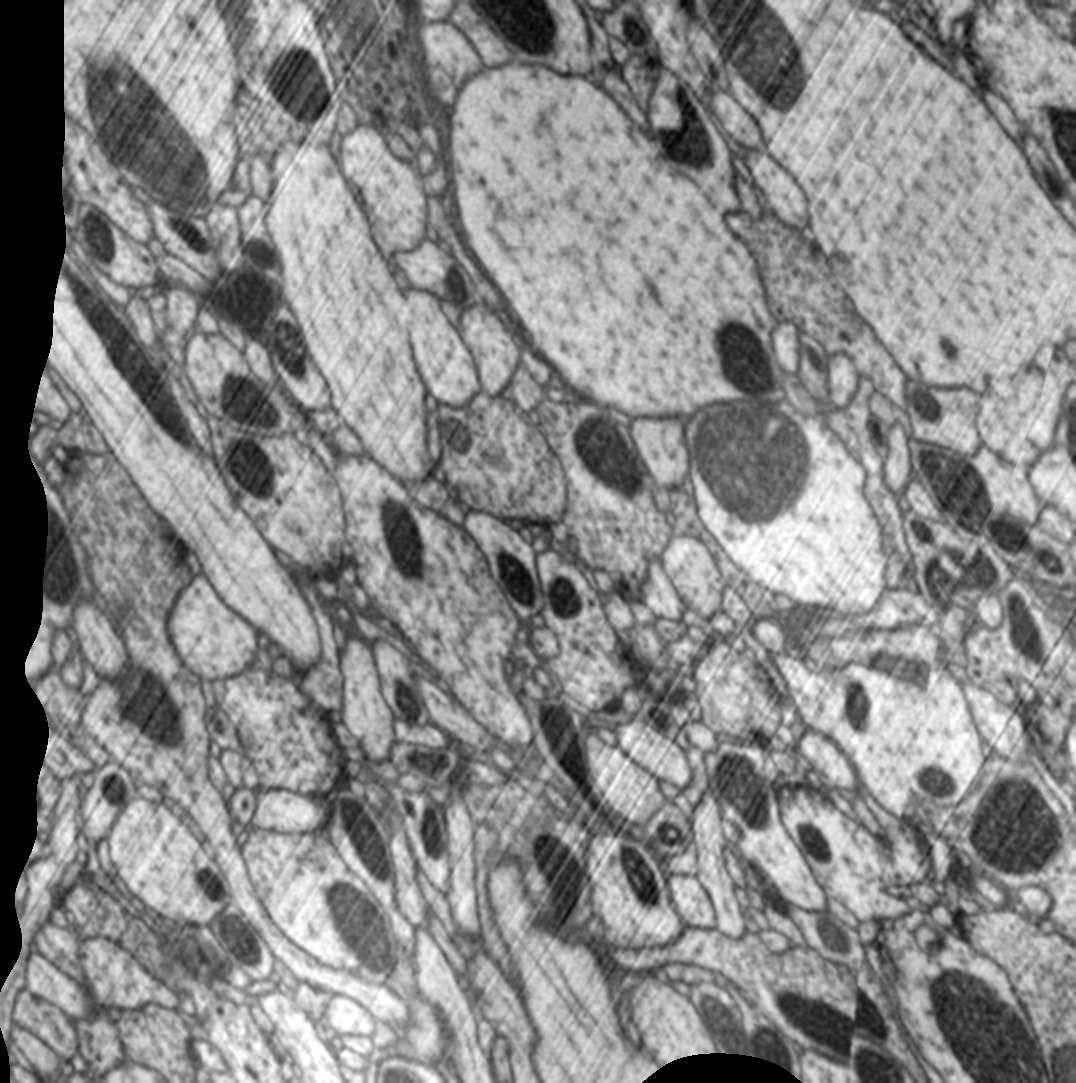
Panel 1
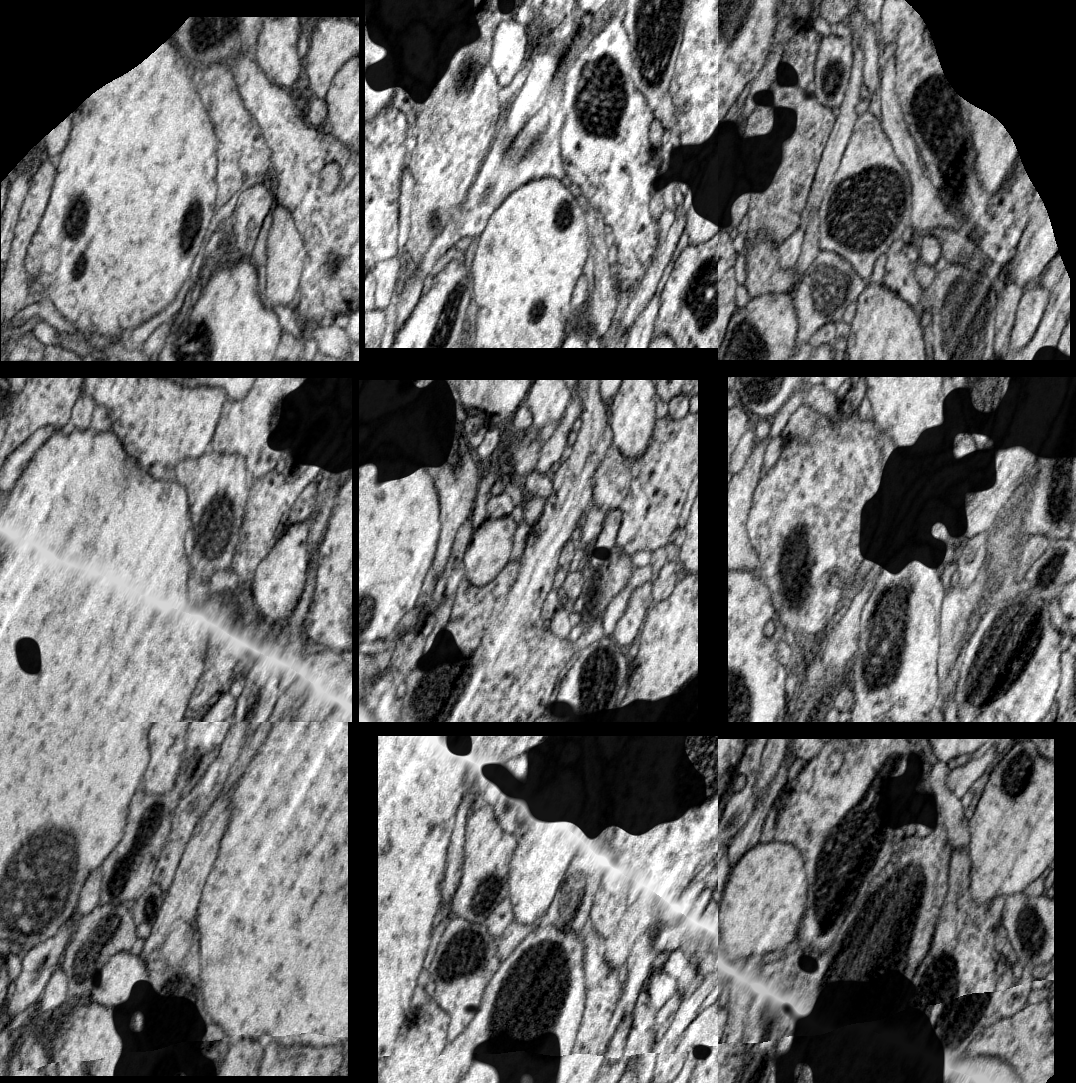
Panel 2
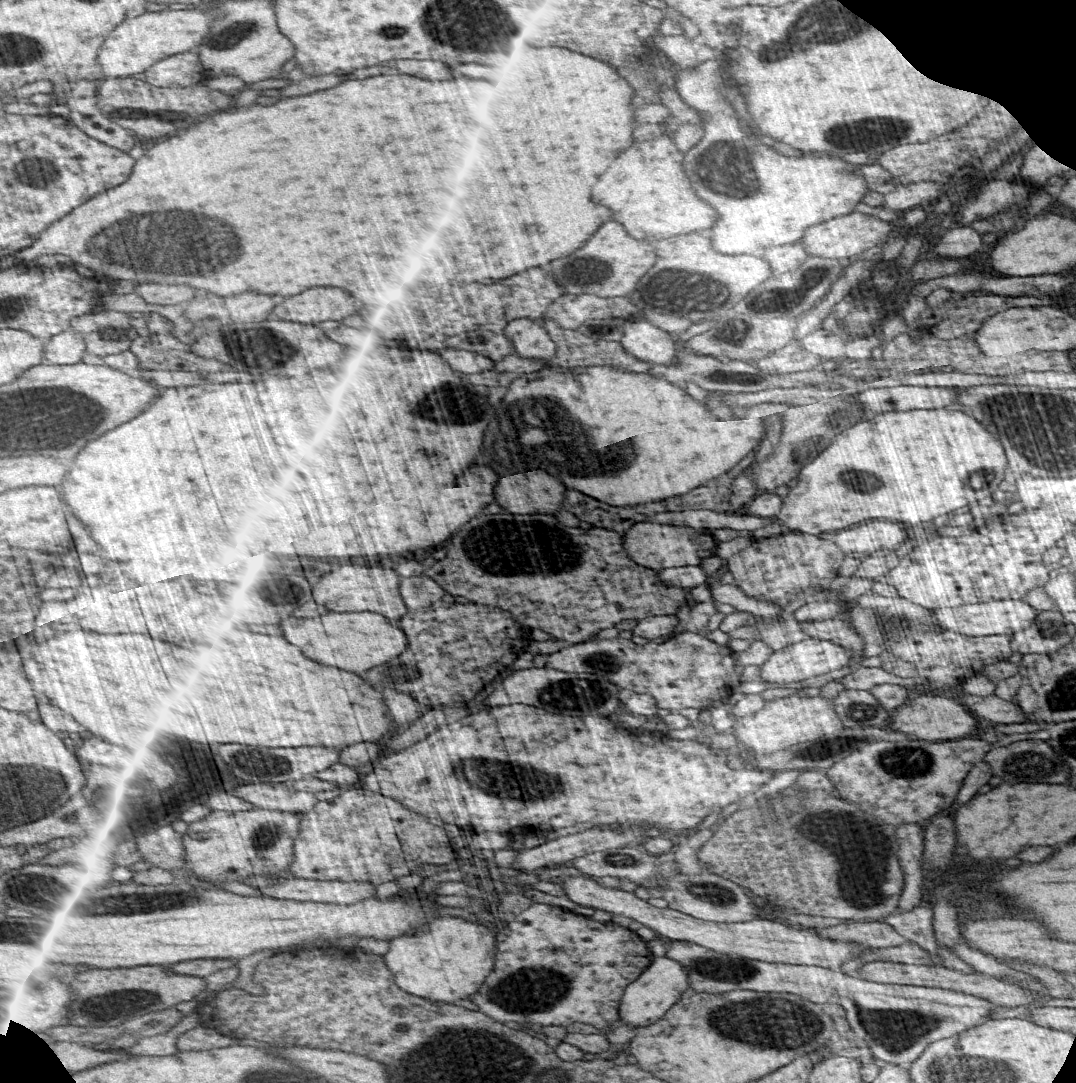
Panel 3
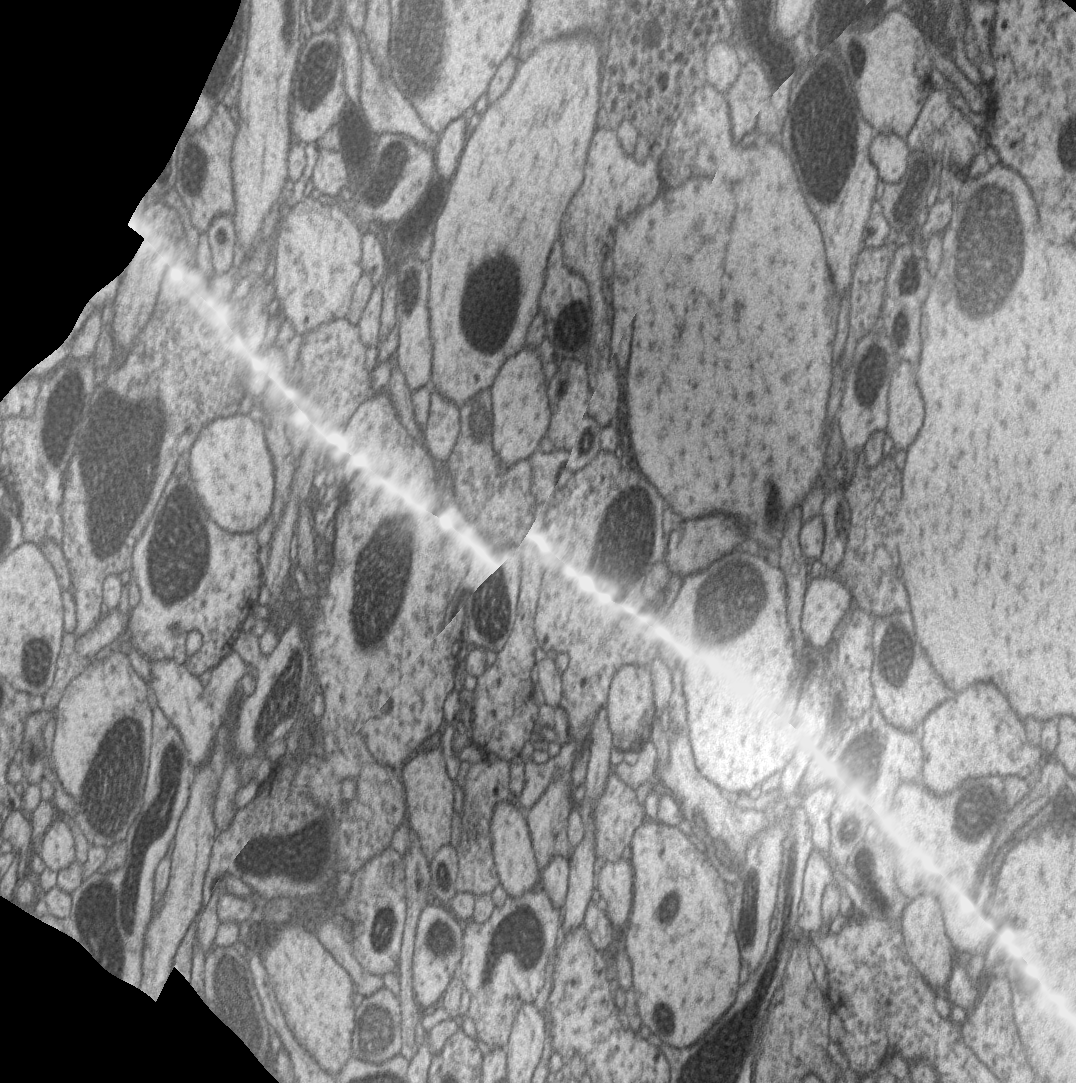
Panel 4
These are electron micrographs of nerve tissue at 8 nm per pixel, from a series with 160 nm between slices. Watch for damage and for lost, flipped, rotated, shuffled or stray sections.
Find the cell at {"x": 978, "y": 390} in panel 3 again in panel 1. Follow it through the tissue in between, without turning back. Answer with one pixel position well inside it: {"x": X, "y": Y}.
{"x": 1014, "y": 825}

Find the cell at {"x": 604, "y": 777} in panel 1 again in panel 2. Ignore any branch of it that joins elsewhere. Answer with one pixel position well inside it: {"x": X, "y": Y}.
{"x": 732, "y": 548}

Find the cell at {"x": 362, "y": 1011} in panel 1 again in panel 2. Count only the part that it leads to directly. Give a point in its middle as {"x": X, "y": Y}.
{"x": 1075, "y": 598}

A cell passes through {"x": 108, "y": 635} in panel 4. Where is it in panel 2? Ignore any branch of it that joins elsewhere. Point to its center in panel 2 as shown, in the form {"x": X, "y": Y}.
{"x": 960, "y": 778}

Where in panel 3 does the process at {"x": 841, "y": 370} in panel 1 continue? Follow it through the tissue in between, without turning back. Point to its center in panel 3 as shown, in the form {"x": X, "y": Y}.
{"x": 528, "y": 336}

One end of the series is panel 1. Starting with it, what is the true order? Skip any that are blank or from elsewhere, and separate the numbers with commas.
1, 3, 4, 2

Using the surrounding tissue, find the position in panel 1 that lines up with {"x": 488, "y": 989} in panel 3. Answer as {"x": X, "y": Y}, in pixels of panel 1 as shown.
{"x": 221, "y": 669}

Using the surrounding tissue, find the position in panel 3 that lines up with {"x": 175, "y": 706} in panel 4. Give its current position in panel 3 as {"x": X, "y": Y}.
{"x": 674, "y": 980}

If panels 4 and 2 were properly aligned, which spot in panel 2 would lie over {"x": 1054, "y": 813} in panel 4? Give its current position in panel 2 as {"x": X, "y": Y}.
{"x": 112, "y": 310}

